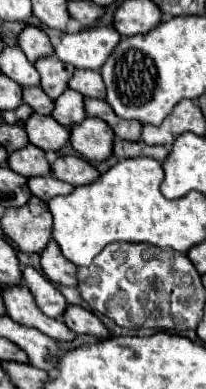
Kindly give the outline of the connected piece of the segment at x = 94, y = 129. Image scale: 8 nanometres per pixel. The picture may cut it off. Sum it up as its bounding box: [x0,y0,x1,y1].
[71,117,113,161]

